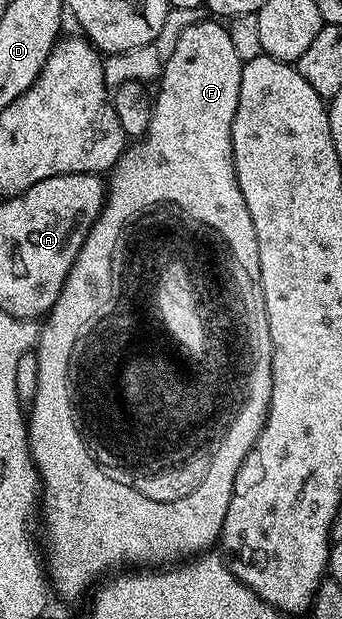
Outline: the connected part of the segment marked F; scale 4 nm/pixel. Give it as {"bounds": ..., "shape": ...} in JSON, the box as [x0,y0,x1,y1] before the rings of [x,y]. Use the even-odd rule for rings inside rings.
{"bounds":[25,19,271,601],"shape":[[[204,19],[193,23],[193,27],[185,27],[185,31],[181,31],[181,39],[177,39],[177,47],[173,47],[173,55],[162,62],[162,73],[157,80],[159,94],[156,97],[154,94],[153,97],[149,127],[142,137],[128,144],[114,169],[110,170],[105,181],[103,209],[93,223],[61,287],[61,295],[57,295],[57,303],[53,303],[51,312],[46,314],[39,331],[33,361],[40,370],[40,379],[33,386],[35,398],[31,401],[31,413],[29,409],[25,417],[27,442],[41,482],[41,521],[43,517],[43,525],[47,528],[45,568],[49,585],[67,601],[75,601],[87,588],[90,590],[104,576],[102,573],[106,569],[119,571],[124,567],[167,567],[180,559],[210,550],[214,546],[211,544],[214,541],[216,544],[223,532],[225,511],[229,511],[229,499],[235,493],[235,476],[239,464],[247,458],[248,451],[255,445],[263,424],[267,422],[267,408],[271,402],[271,378],[263,375],[259,380],[256,401],[247,405],[243,416],[236,421],[236,430],[232,430],[227,441],[223,442],[223,448],[219,449],[218,457],[214,459],[212,471],[204,475],[201,487],[197,487],[193,495],[185,495],[182,501],[151,501],[141,491],[125,487],[125,483],[117,483],[117,479],[109,476],[96,463],[91,448],[87,446],[84,430],[78,429],[75,420],[72,420],[70,387],[67,385],[67,353],[71,353],[71,341],[75,341],[79,325],[83,325],[83,321],[87,321],[87,317],[91,317],[91,313],[99,309],[99,301],[107,297],[107,285],[111,285],[111,260],[107,257],[112,254],[113,239],[122,236],[123,221],[136,209],[142,209],[147,202],[161,199],[176,202],[182,209],[194,213],[195,217],[215,225],[215,228],[231,237],[231,245],[235,245],[235,253],[239,253],[243,269],[248,269],[248,273],[259,270],[257,231],[253,231],[253,219],[249,215],[249,207],[245,207],[245,195],[241,195],[241,187],[237,183],[231,142],[244,58],[239,57],[239,49],[235,46],[230,31],[223,25],[226,24],[215,19]]]}

